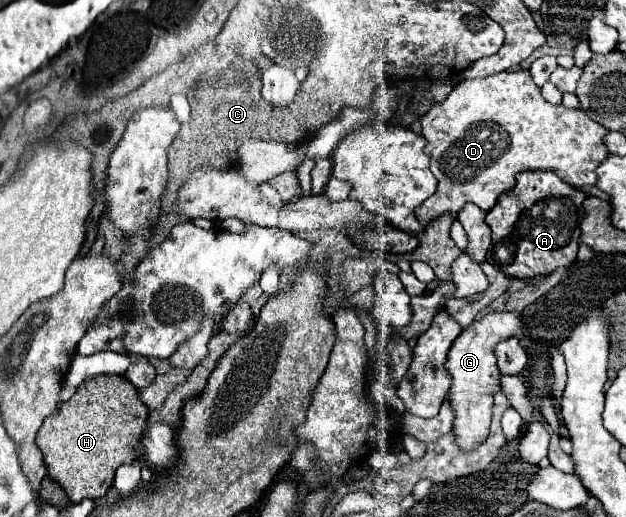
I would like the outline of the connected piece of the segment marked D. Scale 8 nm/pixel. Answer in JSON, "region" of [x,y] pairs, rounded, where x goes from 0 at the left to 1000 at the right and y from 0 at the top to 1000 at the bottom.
{"region":[[[804,137],[772,153],[740,153],[724,168],[711,195],[688,207],[669,238],[673,261],[682,269],[688,331],[698,346],[695,377],[663,408],[666,427],[679,439],[708,412],[730,416],[743,393],[759,393],[765,404],[781,408],[794,381],[823,358],[823,338],[832,331],[890,331],[890,338],[899,338],[899,346],[915,362],[950,358],[950,327],[963,308],[970,308],[970,288],[963,288],[963,261],[970,250],[947,238],[928,211],[874,199],[845,137]]]}

